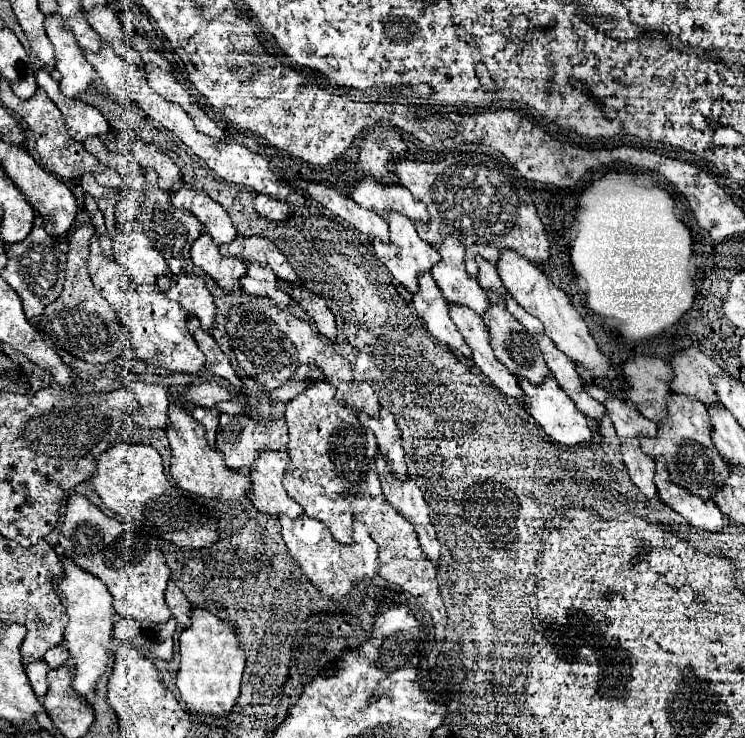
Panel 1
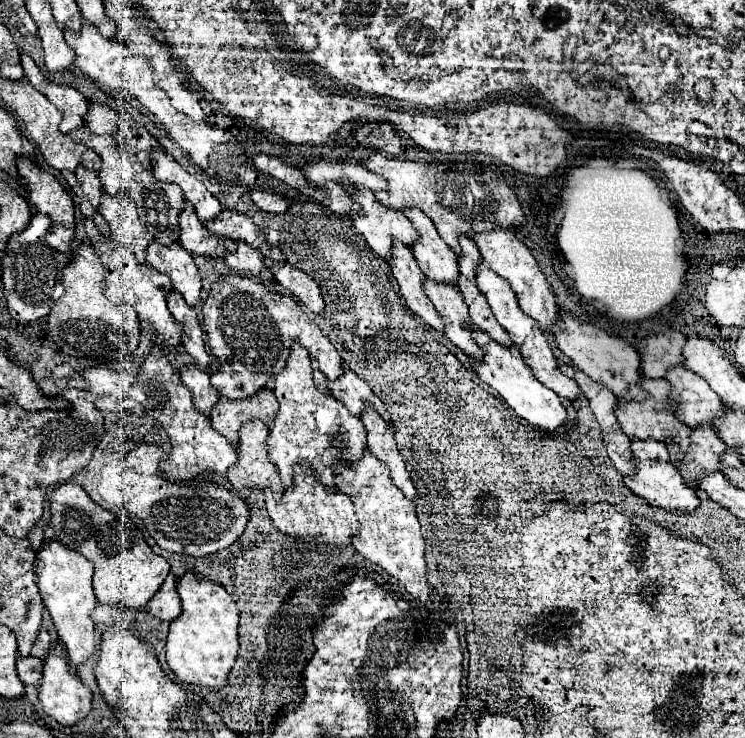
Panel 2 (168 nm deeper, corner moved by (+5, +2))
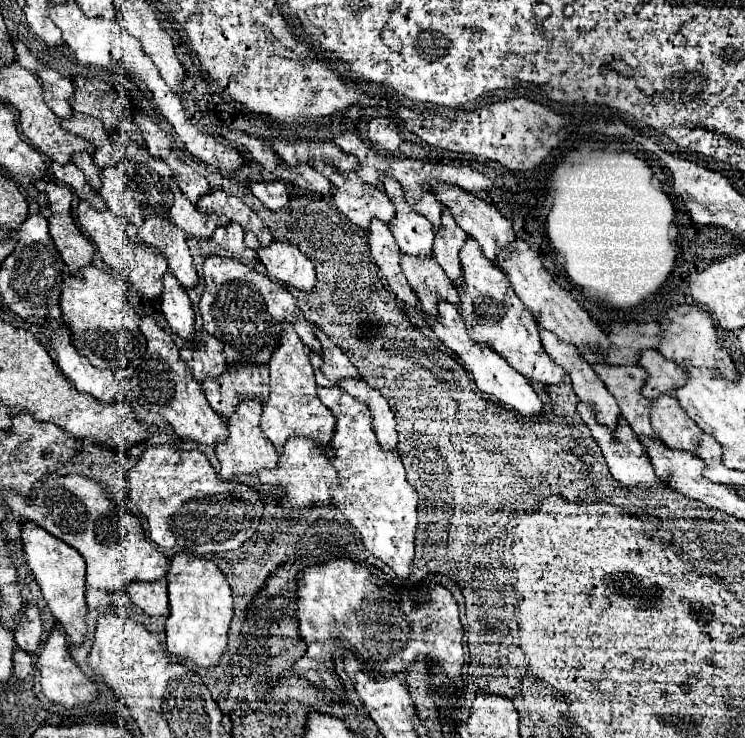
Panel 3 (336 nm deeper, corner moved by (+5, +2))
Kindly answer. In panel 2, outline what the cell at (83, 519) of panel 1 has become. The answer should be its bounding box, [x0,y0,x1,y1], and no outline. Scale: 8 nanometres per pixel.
[44,484,170,610]

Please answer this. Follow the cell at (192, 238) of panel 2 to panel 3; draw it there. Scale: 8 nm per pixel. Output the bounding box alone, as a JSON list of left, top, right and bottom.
[170,178,226,238]

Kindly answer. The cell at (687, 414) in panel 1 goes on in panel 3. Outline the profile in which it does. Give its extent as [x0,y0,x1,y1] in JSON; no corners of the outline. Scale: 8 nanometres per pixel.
[592,366,654,436]

